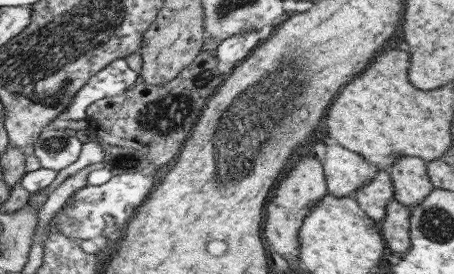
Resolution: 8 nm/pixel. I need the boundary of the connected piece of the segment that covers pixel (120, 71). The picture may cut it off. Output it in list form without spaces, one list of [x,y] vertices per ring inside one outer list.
[[[124,58],[115,59],[88,80],[64,112],[74,121],[85,119],[85,111],[91,103],[124,93],[138,83],[138,79],[139,74],[126,64]]]

